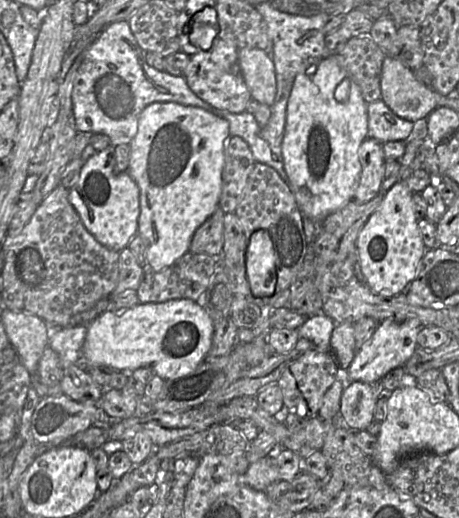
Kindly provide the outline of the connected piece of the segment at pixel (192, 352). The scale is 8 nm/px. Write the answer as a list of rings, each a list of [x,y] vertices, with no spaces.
[[[191,299],[138,303],[123,311],[107,309],[87,325],[83,367],[104,365],[121,372],[147,367],[163,380],[184,377],[205,360],[213,333],[212,319]]]

